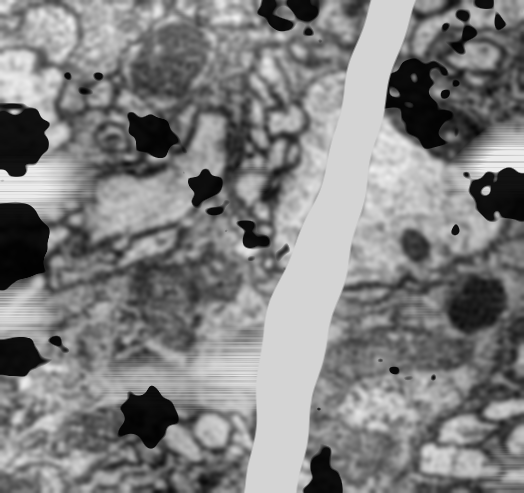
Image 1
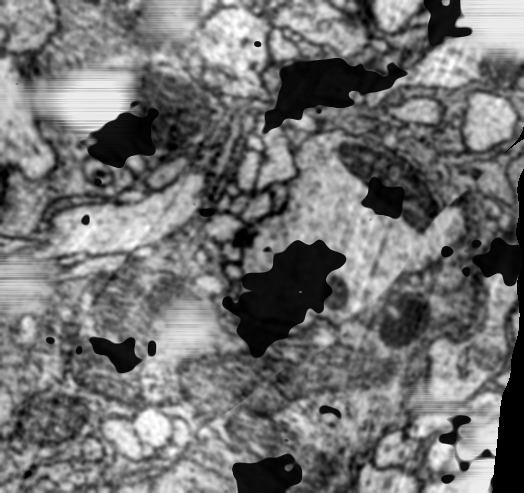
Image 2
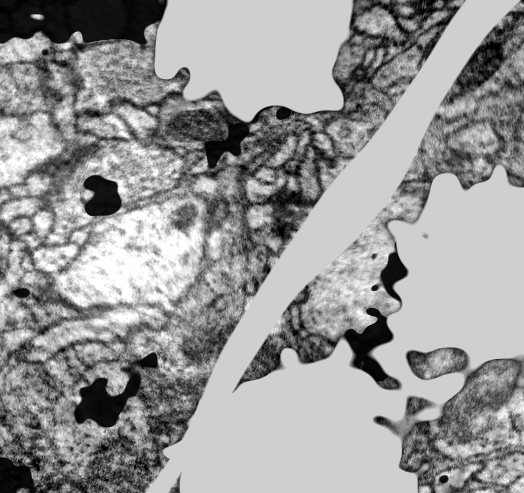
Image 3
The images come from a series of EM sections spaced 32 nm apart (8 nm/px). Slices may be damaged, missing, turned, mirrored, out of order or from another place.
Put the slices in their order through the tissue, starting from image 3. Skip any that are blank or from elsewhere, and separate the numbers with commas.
3, 2, 1

